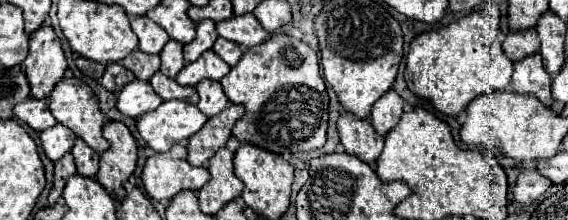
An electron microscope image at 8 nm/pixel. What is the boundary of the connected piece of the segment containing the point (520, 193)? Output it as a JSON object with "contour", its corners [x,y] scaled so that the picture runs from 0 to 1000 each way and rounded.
{"contour":[[[938,764],[921,773],[907,836],[907,909],[914,927],[935,927],[935,918],[949,909],[963,873],[967,845],[970,845],[970,818],[952,800],[945,773],[938,773]]]}

